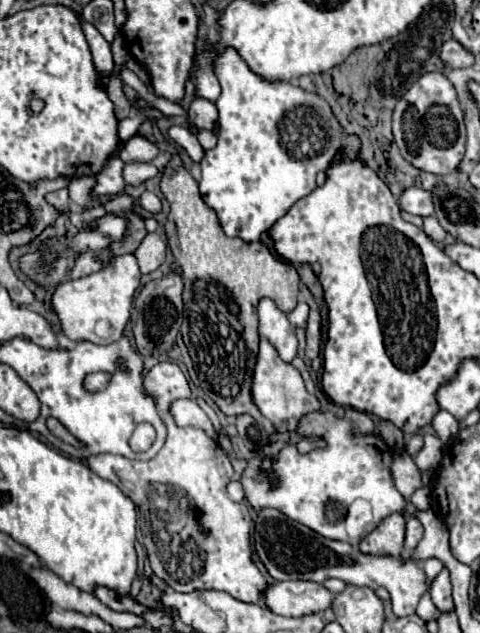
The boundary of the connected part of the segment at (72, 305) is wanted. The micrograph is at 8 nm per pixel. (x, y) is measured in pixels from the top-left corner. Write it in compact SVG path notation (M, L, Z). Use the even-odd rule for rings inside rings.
M132 254L114 256L104 270L60 284L54 292L52 306L62 322L64 334L70 340L112 344L122 338L122 330L130 318L132 296L138 286L140 286L140 270L136 266L136 258Z

